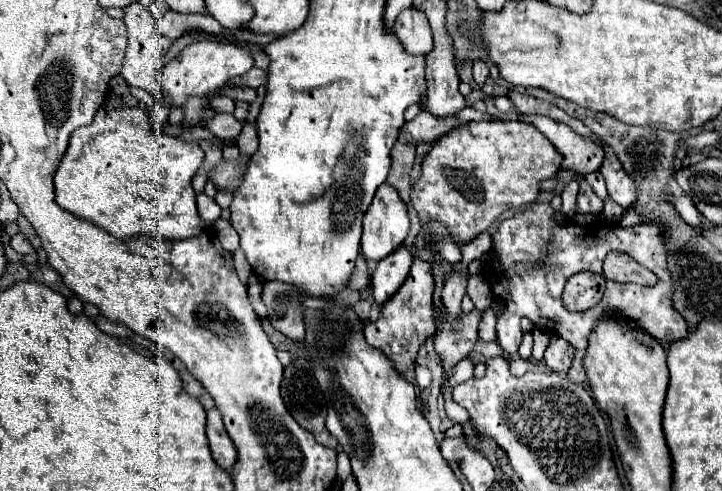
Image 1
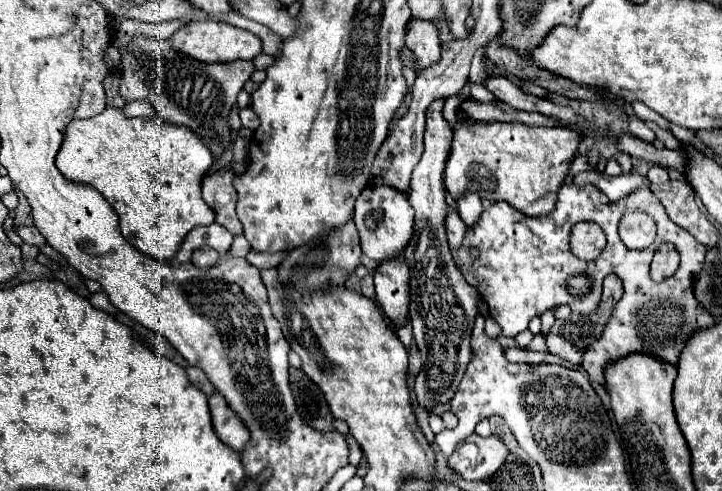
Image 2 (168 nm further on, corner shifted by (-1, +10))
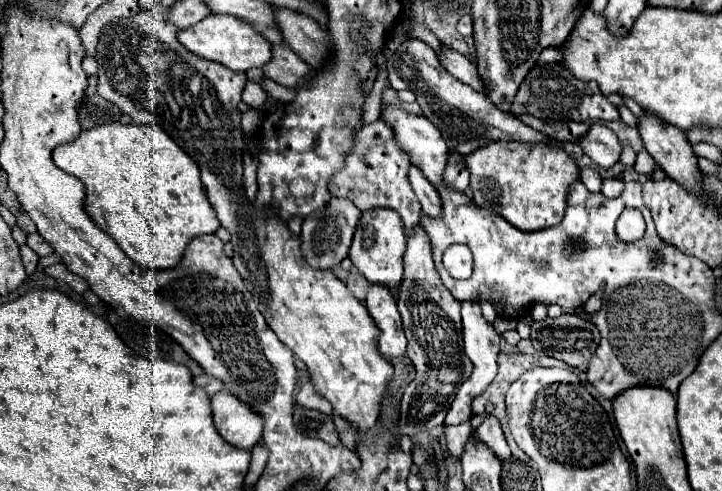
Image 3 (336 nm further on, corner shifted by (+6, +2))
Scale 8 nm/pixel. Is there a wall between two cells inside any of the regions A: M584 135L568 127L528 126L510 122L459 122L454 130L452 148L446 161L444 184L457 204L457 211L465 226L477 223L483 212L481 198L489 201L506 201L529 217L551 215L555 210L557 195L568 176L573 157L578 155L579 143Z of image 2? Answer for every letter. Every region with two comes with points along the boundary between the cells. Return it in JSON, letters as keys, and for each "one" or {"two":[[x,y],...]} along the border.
{"A":{"two":[[480,198],[475,193],[466,189],[454,199]]}}

